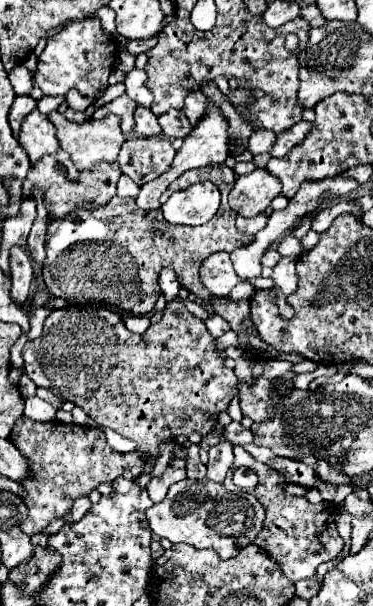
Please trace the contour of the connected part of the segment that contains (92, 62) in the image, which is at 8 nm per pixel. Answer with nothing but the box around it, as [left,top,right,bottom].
[36,16,118,96]

